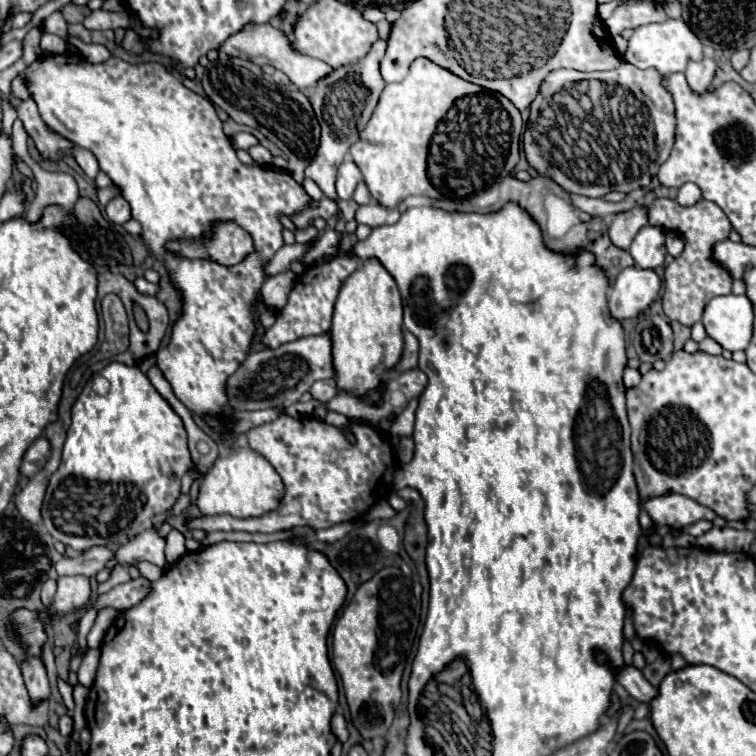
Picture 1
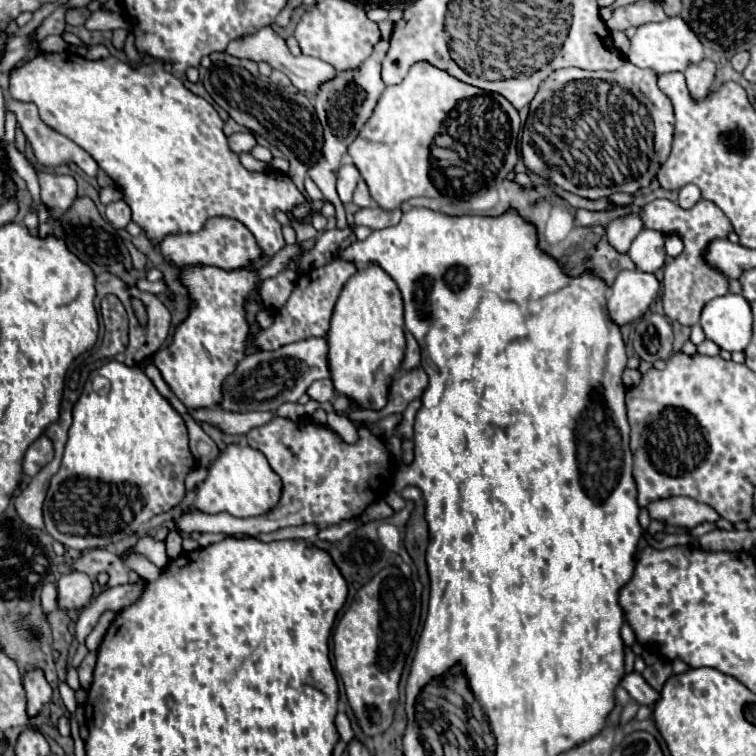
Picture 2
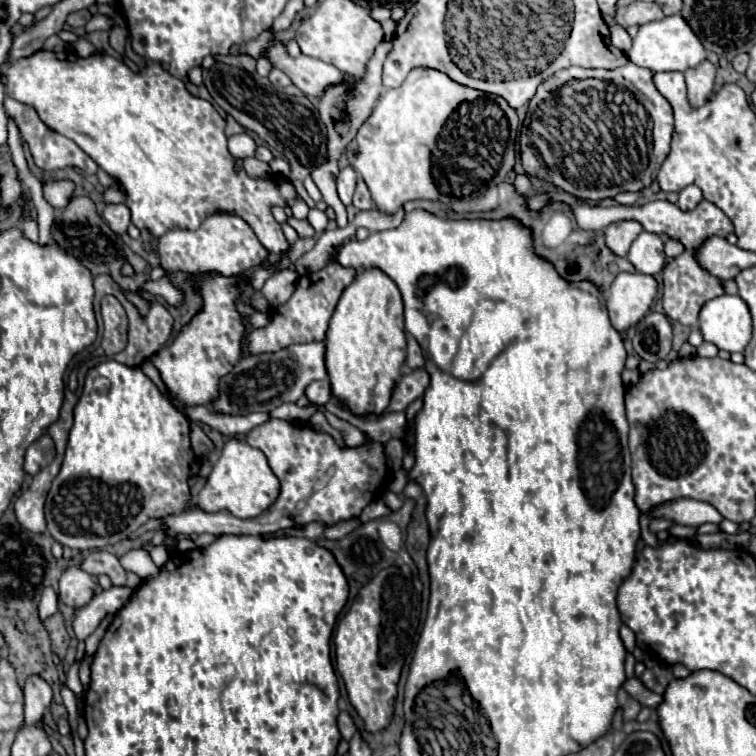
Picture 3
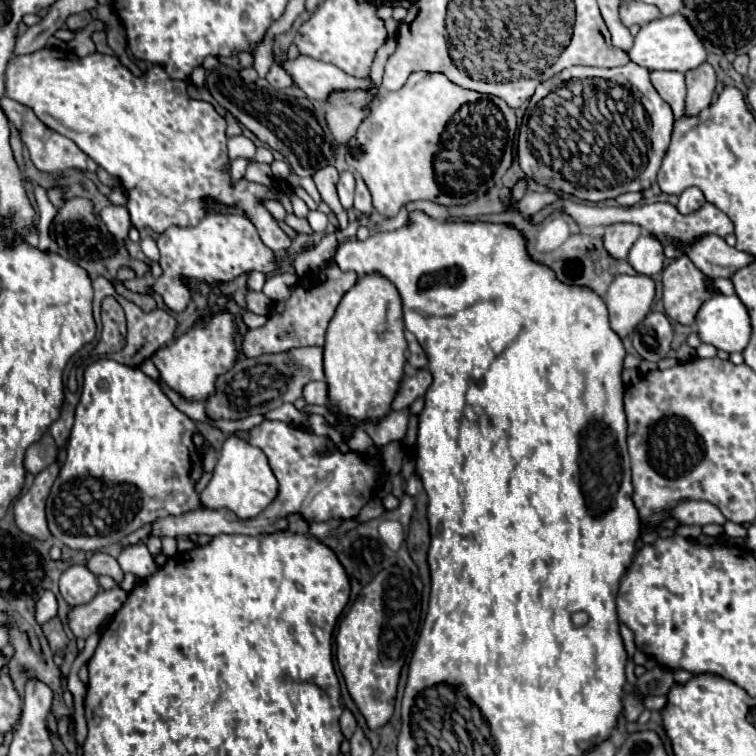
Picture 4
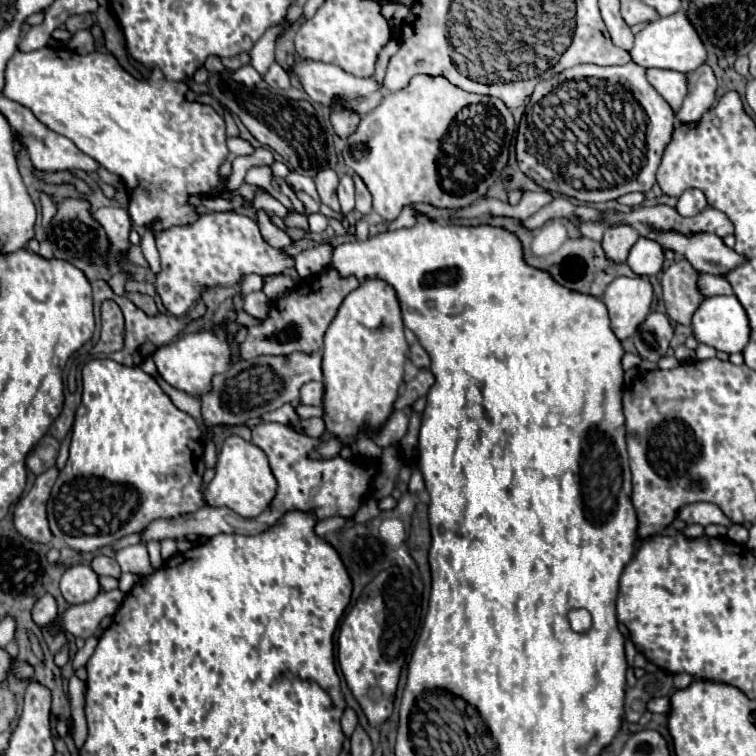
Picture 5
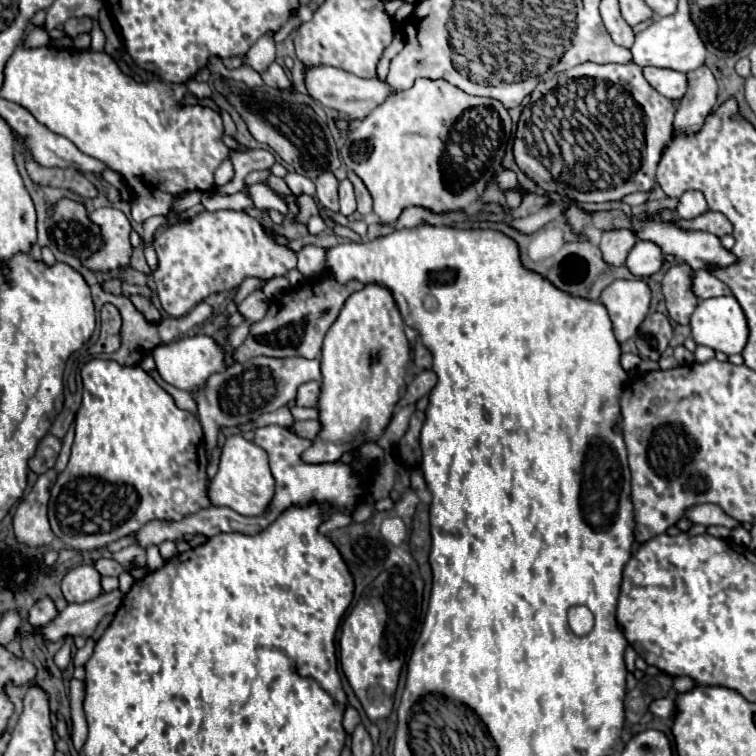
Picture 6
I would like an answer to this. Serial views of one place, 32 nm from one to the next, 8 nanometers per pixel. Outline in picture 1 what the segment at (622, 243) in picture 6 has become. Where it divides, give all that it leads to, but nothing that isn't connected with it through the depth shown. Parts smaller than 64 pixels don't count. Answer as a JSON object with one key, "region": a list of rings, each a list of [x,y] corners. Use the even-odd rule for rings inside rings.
{"region":[[[634,206],[628,212],[616,214],[616,218],[612,220],[612,224],[608,228],[608,236],[610,236],[612,244],[616,244],[618,248],[628,250],[634,236],[644,226],[646,226],[646,208],[644,206]]]}

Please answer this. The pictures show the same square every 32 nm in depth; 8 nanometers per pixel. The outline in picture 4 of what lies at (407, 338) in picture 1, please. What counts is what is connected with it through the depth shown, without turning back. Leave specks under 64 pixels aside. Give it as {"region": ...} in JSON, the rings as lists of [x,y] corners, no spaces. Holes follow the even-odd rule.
{"region":[[[412,340],[412,342],[408,344],[408,350],[410,350],[408,362],[410,362],[414,368],[426,368],[426,366],[428,366],[428,356],[426,356],[426,352],[420,348],[418,340]]]}

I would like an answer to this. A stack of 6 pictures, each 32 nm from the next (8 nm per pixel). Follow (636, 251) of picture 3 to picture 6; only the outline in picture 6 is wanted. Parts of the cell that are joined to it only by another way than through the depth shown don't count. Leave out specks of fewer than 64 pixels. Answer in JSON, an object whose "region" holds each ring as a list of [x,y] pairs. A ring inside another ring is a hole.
{"region":[[[638,240],[628,254],[626,266],[636,278],[650,278],[662,266],[662,252],[654,242]]]}

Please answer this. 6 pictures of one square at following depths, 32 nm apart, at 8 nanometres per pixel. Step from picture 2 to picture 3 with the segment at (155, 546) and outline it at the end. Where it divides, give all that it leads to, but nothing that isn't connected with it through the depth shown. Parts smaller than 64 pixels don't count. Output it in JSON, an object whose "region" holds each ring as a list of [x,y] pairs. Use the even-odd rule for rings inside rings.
{"region":[[[146,544],[144,548],[150,552],[150,556],[152,556],[152,560],[156,562],[156,566],[158,566],[158,568],[162,568],[162,566],[164,566],[164,562],[168,560],[168,552],[164,550],[164,546],[158,546],[158,548],[150,548],[150,546]]]}

